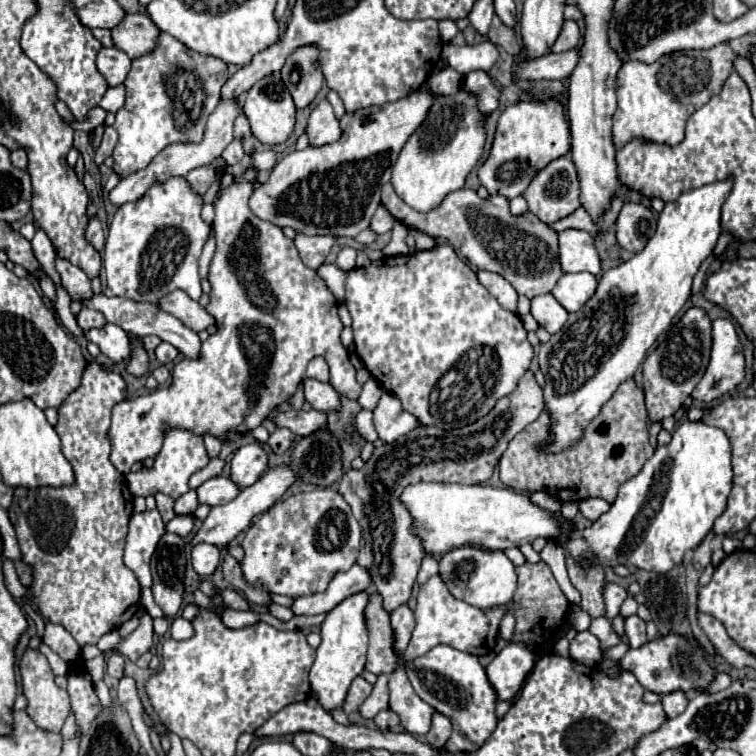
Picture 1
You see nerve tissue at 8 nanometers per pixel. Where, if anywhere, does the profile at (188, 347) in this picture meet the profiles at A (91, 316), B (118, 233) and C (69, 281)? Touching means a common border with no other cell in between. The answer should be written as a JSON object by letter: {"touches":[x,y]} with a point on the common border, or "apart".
{"A":{"touches":[97,311]},"B":{"touches":[128,298]},"C":{"touches":[86,297]}}

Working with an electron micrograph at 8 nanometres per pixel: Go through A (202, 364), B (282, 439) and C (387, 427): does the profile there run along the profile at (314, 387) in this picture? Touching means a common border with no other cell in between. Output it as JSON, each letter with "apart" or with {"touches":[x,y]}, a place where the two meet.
{"A":{"touches":[334,388]},"B":"apart","C":"apart"}

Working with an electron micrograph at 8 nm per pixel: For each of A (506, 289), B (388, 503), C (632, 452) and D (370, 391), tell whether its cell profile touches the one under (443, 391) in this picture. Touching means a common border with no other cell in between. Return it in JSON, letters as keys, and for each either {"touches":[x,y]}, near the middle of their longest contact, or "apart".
{"A":{"touches":[492,294]},"B":{"touches":[481,416]},"C":"apart","D":{"touches":[379,383]}}

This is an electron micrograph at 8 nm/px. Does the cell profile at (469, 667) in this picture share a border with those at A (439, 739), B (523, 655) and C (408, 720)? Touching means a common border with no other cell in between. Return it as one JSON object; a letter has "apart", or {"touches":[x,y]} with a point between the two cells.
{"A":{"touches":[452,727]},"B":{"touches":[490,683]},"C":{"touches":[416,692]}}

